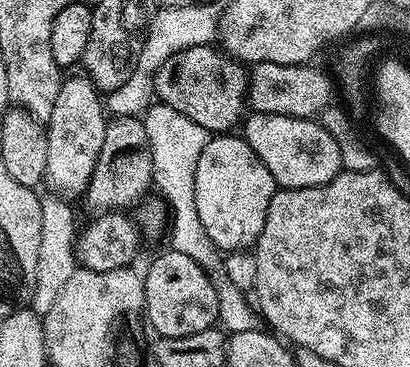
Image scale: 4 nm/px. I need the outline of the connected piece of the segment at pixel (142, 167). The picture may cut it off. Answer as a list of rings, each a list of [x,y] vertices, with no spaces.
[[[136,116],[112,117],[106,126],[93,178],[83,195],[84,202],[95,212],[127,210],[136,207],[148,195],[152,184],[151,147],[142,119]]]

